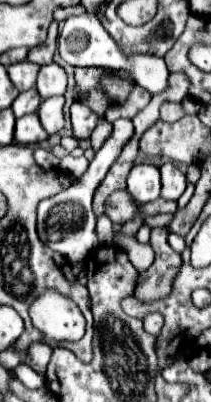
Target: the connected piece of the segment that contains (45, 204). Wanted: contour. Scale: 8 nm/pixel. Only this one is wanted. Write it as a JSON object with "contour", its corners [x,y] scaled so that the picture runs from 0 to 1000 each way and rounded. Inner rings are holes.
{"contour":[[[555,299],[536,308],[536,333],[526,343],[488,358],[488,368],[450,383],[450,393],[431,398],[412,428],[393,438],[374,438],[327,468],[308,468],[299,478],[194,498],[185,517],[175,517],[175,582],[194,592],[194,602],[213,612],[232,612],[242,622],[299,632],[327,652],[355,652],[374,642],[403,642],[450,612],[469,612],[460,587],[450,587],[450,532],[431,522],[431,502],[441,502],[441,483],[469,468],[469,458],[488,453],[488,443],[507,438],[526,408],[545,403],[545,393],[564,388],[573,368],[592,363],[592,353],[611,348],[611,338],[630,338],[630,308],[621,299]]]}

